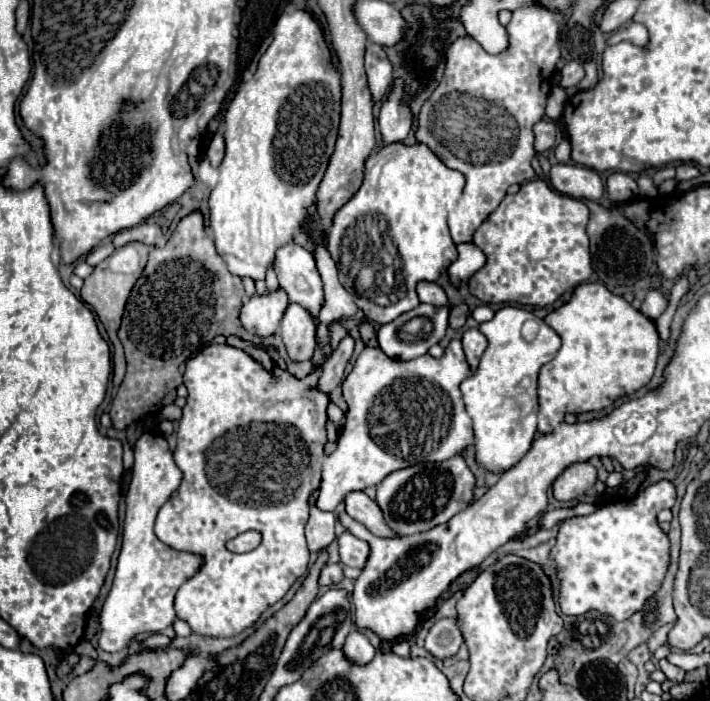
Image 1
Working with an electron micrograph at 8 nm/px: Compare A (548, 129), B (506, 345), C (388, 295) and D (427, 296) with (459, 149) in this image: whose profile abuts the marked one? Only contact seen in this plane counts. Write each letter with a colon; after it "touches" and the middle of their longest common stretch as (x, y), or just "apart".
A: touches (534, 135)
B: apart
C: touches (462, 189)
D: apart

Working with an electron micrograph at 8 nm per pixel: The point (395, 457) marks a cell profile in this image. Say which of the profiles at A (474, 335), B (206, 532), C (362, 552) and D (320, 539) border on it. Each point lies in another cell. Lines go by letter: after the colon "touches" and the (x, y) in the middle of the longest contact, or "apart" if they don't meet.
A: touches (465, 356)
B: touches (321, 472)
C: apart
D: touches (321, 508)

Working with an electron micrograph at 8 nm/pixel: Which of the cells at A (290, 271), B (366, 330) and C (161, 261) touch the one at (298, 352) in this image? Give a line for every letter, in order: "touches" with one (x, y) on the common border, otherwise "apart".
A: touches (304, 308)
B: apart
C: touches (286, 351)

